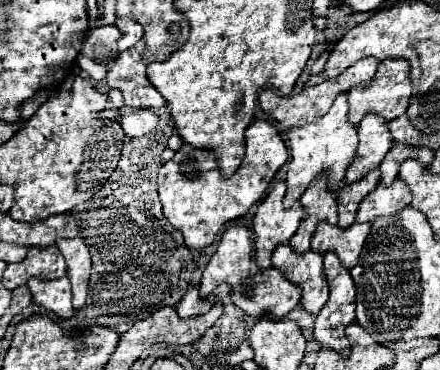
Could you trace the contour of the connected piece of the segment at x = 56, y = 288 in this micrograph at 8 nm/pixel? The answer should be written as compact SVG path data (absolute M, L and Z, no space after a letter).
M29 277L27 281L33 301L43 305L47 311L57 313L59 317L71 317L73 305L71 305L71 285L69 277L59 277L51 281L43 281L39 277Z

